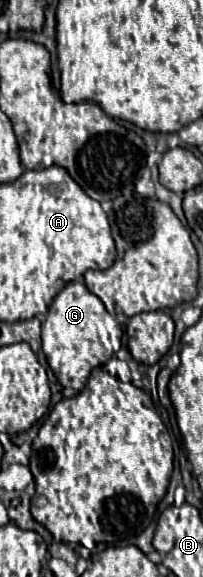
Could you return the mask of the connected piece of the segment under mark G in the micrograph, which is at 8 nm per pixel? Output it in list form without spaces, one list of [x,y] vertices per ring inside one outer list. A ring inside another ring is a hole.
[[[71,281],[53,299],[47,311],[47,319],[41,328],[41,348],[57,381],[63,387],[81,391],[89,379],[91,369],[95,369],[97,365],[105,365],[111,355],[121,348],[123,332],[115,316],[108,313],[99,297],[87,291],[85,283]]]

